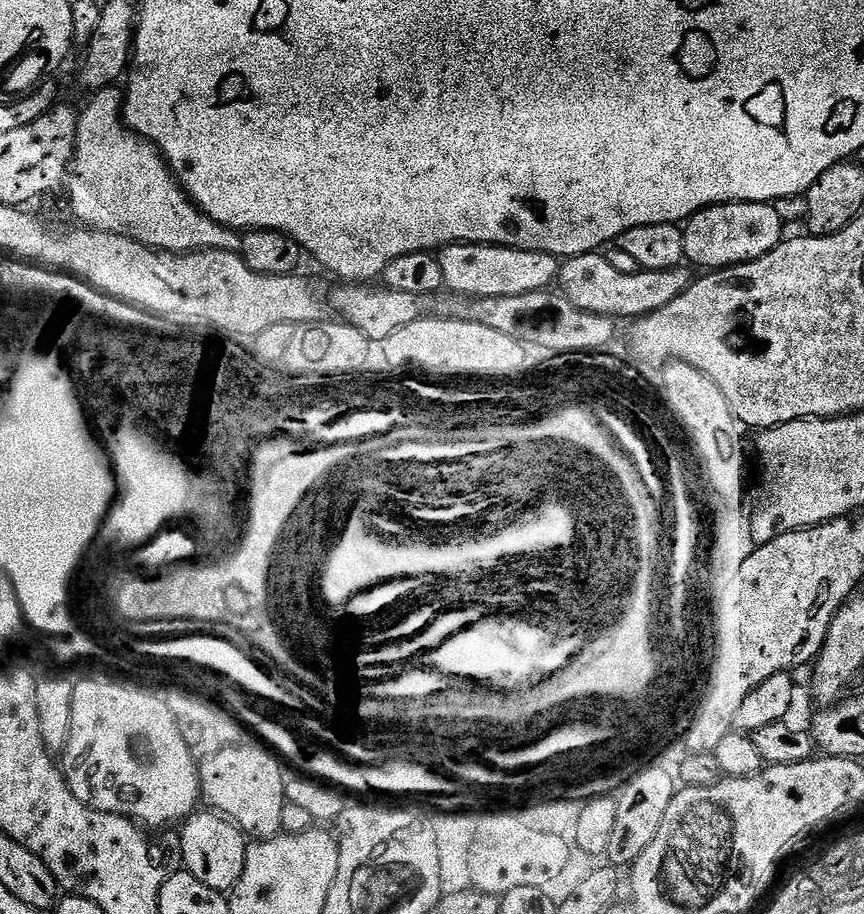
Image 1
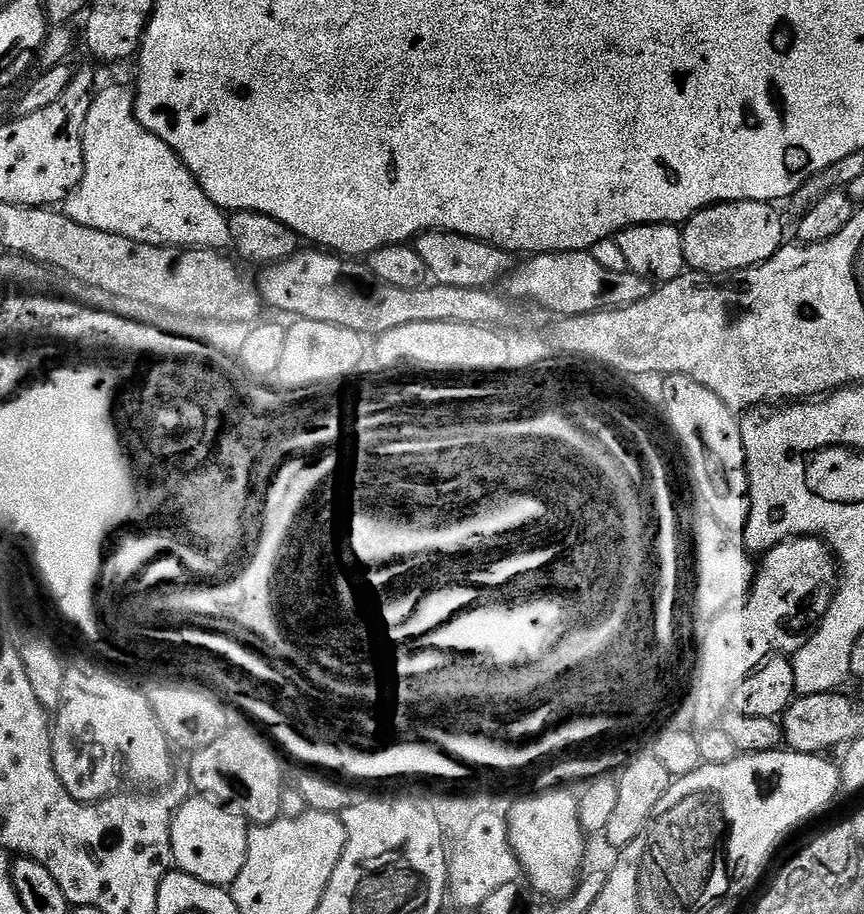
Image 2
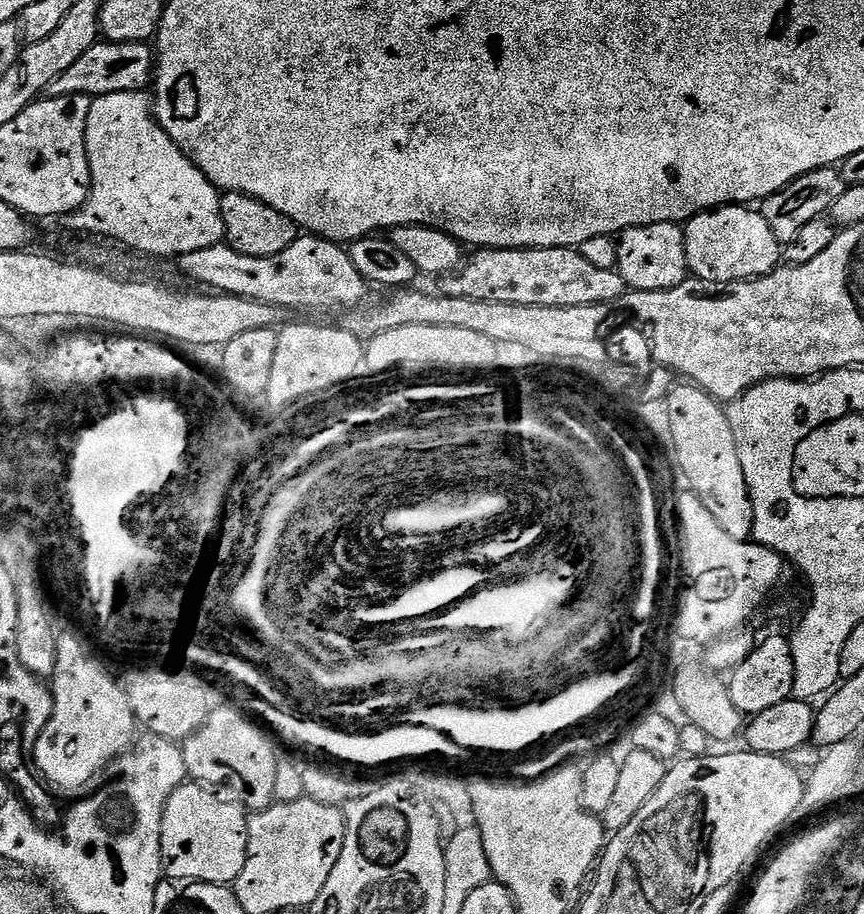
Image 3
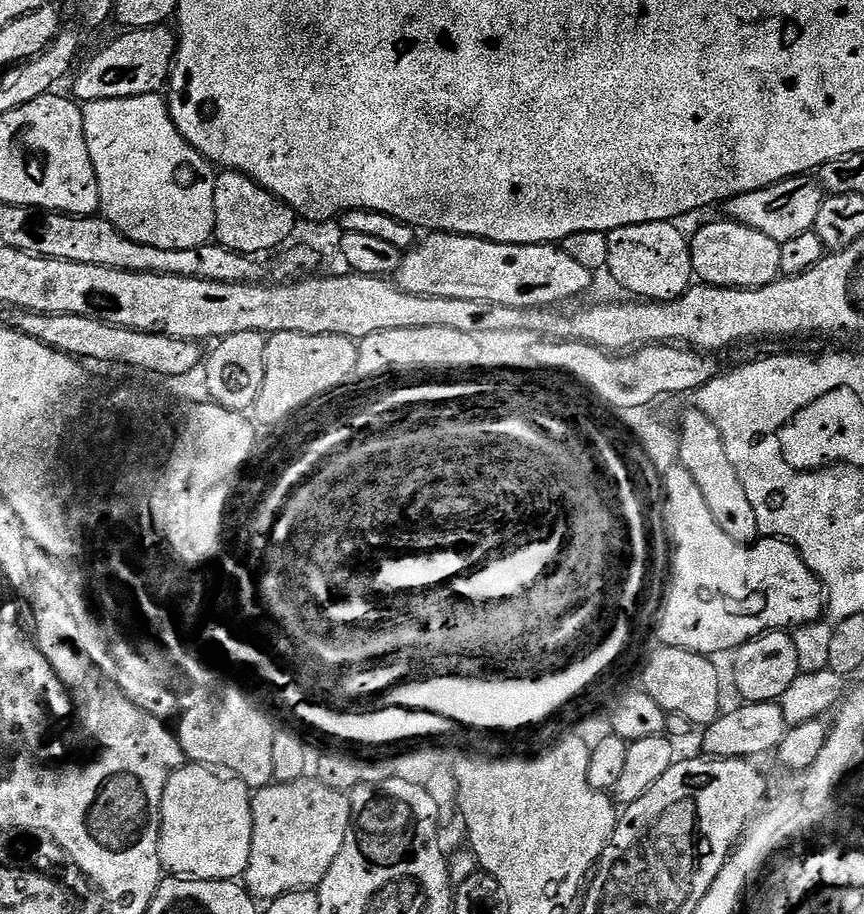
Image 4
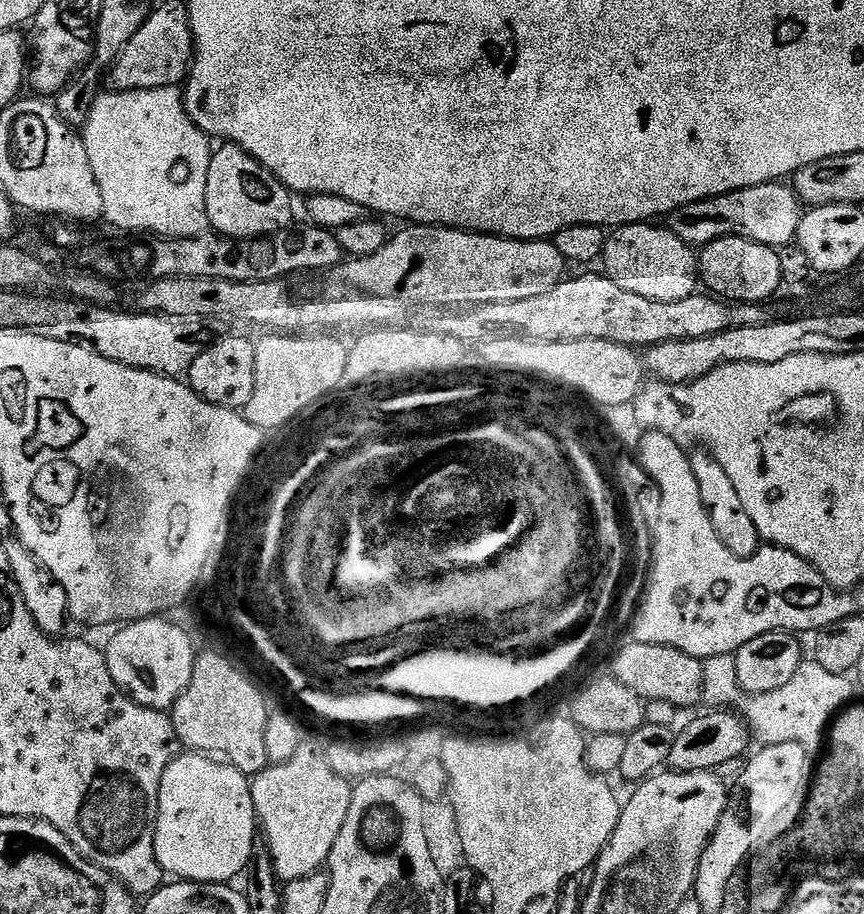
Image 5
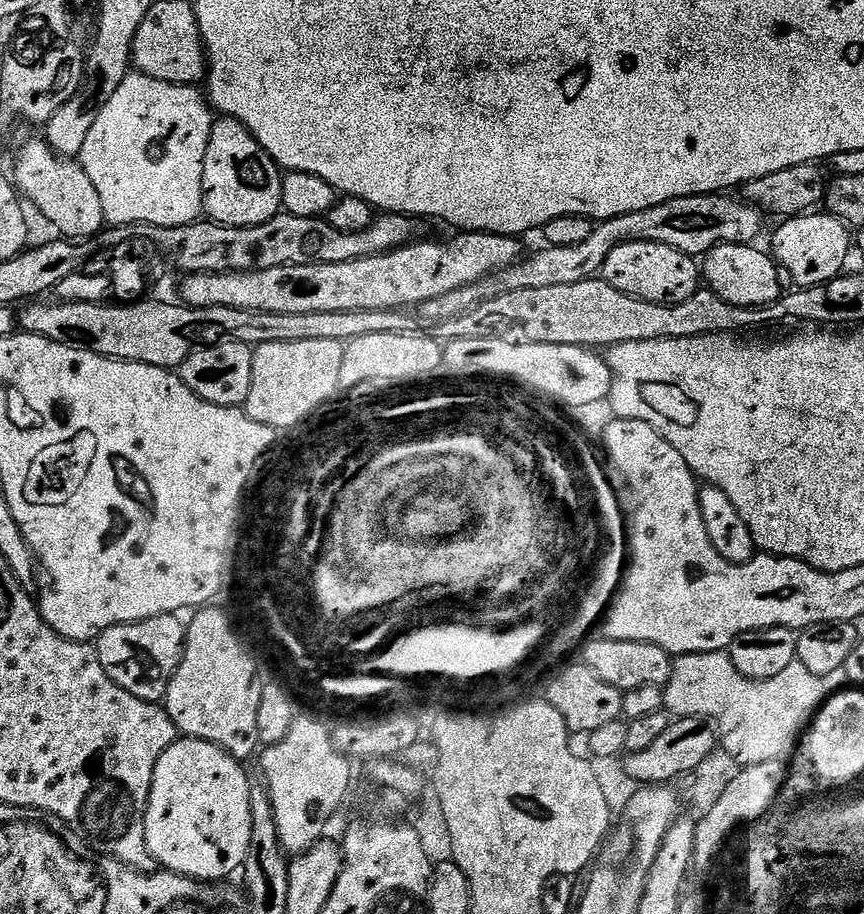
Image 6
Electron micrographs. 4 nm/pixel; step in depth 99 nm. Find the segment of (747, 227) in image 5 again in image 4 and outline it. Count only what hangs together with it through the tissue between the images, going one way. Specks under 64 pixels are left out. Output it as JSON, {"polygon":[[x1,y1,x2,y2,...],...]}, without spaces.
{"polygon":[[805,174,791,176,762,190,750,190,746,194,731,196,723,205,722,211,727,219,737,220,742,226,750,226,761,234,766,234,766,238,774,238,782,245,788,239,815,229,818,210,822,210,825,197,826,193,821,188,819,179]]}

